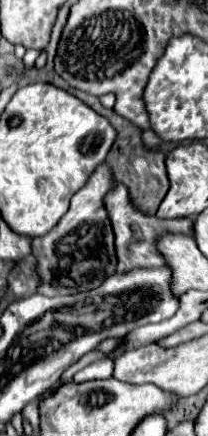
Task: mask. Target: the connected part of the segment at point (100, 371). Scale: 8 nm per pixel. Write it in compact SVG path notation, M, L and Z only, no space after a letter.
M111 359L89 363L79 373L75 373L73 381L83 383L83 381L91 381L91 379L109 379L109 377L113 377L113 361Z

